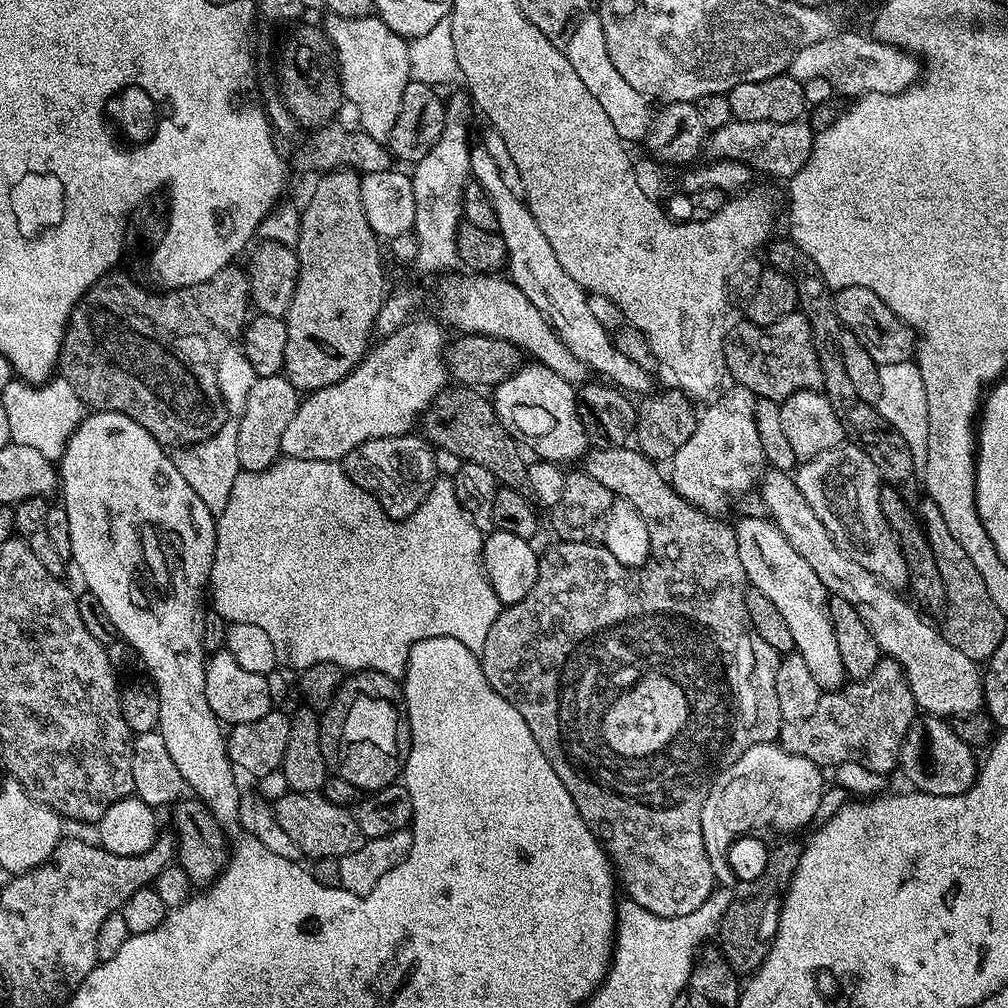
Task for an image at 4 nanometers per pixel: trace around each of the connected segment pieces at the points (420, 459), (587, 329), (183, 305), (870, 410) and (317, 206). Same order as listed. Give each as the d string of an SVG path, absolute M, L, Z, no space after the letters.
M420 434L367 440L362 446L354 446L342 463L345 474L376 499L389 520L404 520L414 514L438 479L436 452Z
M473 147L470 166L471 179L482 186L482 190L490 198L490 206L494 206L496 231L499 232L502 242L506 242L506 272L512 283L518 286L518 290L522 290L522 294L526 294L526 298L530 298L530 302L534 302L534 306L538 306L552 329L560 335L560 341L568 347L570 354L574 354L574 358L583 362L585 369L592 371L593 368L600 375L597 377L614 382L617 388L622 388L629 394L651 393L653 373L642 369L635 362L630 362L629 358L618 352L613 344L613 337L590 311L589 293L578 282L574 282L574 278L570 278L566 270L562 270L562 262L558 262L546 234L542 234L538 222L534 222L534 214L530 214L527 203L513 194L506 187L506 182L502 182L502 174L498 174L498 162L491 151L487 147Z
M229 266L218 270L218 274L214 274L214 278L201 284L171 290L152 290L156 292L147 292L142 285L135 284L128 276L104 275L97 284L90 286L90 290L86 290L84 297L77 302L70 314L68 329L64 332L64 345L60 347L59 375L66 382L70 382L70 386L74 386L78 398L82 398L82 402L89 409L98 412L117 412L126 414L126 418L134 418L134 422L138 422L138 426L146 426L146 430L150 430L150 434L154 434L157 442L169 450L187 448L189 445L202 443L204 439L210 438L219 431L226 417L223 393L218 386L219 356L224 354L228 348L233 347L235 340L232 339L235 336L237 339L241 335L246 324L246 317L250 312L248 277L243 267L236 267Z
M773 239L767 245L767 263L782 274L786 274L794 282L796 303L799 311L804 314L809 323L814 350L818 354L818 362L822 366L824 375L822 391L827 396L830 406L834 406L840 421L843 422L851 443L861 448L870 458L870 462L874 462L881 481L889 488L896 488L905 498L911 497L911 492L918 488L918 477L914 472L913 459L905 439L898 434L898 430L892 428L884 420L875 406L858 398L854 385L850 382L849 375L846 374L846 366L842 363L842 350L840 349L842 325L836 313L833 293L830 291L828 283L816 271L814 262L804 256L800 247L792 243L791 239L783 239Z
M348 166L328 170L312 188L308 205L300 214L300 236L294 251L300 263L298 282L288 312L283 316L286 326L286 354L283 375L295 387L297 393L316 392L331 384L337 384L343 376L349 376L364 359L369 347L368 339L374 336L378 310L384 305L384 264L380 261L380 244L376 232L370 230L360 197L361 173Z

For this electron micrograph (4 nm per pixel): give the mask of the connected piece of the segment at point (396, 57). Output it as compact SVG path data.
M376 14L363 16L357 20L333 15L329 15L327 19L328 21L322 24L322 31L327 34L336 52L336 65L340 68L340 85L344 91L344 99L349 105L352 103L357 108L359 127L367 136L381 142L387 141L394 130L394 122L398 122L404 91L408 81L412 79L408 53L409 41L403 36L394 34L394 30L390 30L384 19Z

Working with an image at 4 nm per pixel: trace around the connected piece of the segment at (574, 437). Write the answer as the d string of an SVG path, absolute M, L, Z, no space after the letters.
M521 363L516 372L495 386L492 393L490 401L501 423L524 444L528 443L539 459L579 461L589 451L590 441L578 418L573 381L562 378L545 364Z

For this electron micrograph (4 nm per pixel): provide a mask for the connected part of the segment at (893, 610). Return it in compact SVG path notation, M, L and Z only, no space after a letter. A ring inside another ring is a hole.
M765 471L759 481L758 491L766 502L772 523L782 530L786 542L798 550L798 555L814 569L814 574L818 574L822 586L826 586L831 595L846 598L846 602L850 602L850 606L862 614L866 626L870 626L881 653L887 659L899 662L912 696L916 699L917 709L945 718L968 716L981 711L984 702L981 665L966 658L958 646L950 646L943 631L937 625L935 628L927 624L923 620L925 617L907 599L904 601L897 589L888 587L883 580L870 574L866 566L858 566L854 558L847 556L832 541L826 526L822 526L818 514L814 514L806 498L802 498L795 479L789 473Z

